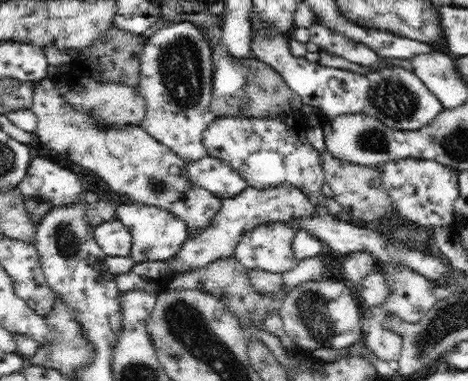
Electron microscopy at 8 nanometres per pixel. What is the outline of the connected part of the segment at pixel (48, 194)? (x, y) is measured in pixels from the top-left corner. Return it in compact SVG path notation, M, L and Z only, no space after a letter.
M35 157L32 159L31 164L28 165L27 175L18 185L21 196L23 196L23 202L25 210L29 213L33 224L39 227L44 217L48 215L52 209L57 209L61 205L83 205L89 204L96 199L105 199L107 201L113 201L116 204L131 204L131 200L124 194L112 193L110 190L105 191L102 195L97 195L95 190L99 187L85 188L83 181L72 172L69 168L65 168L60 164L48 160L47 158Z

